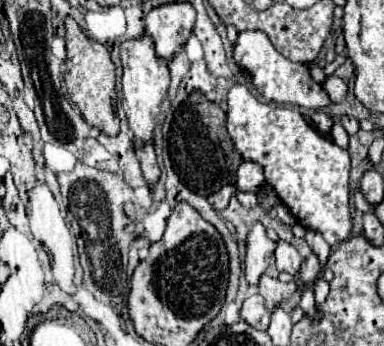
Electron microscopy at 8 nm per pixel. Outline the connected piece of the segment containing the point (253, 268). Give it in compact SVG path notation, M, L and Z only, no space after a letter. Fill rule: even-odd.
M255 222L247 234L247 252L245 252L245 276L251 286L255 286L263 272L267 270L273 250L275 242L267 238L265 226L261 222Z

